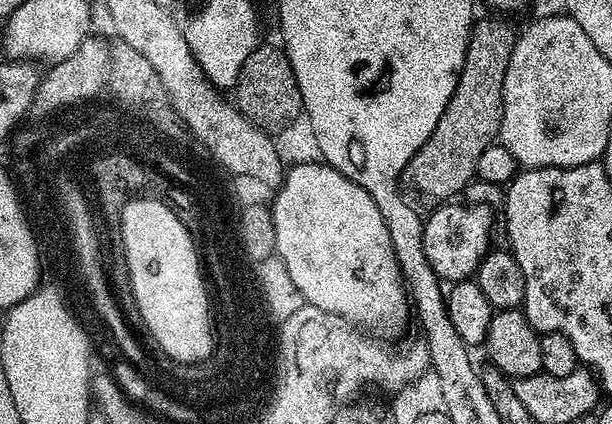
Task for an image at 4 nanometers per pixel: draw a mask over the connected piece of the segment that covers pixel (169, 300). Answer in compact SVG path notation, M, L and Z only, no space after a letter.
M135 196L122 205L122 249L126 252L126 269L130 272L134 305L138 308L147 331L154 336L155 343L174 363L200 359L210 351L210 328L207 320L212 316L212 309L210 297L206 294L206 285L202 282L204 265L200 260L199 246L173 208L170 210L162 201L140 196Z

